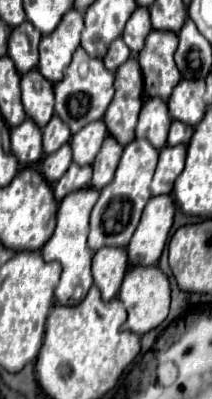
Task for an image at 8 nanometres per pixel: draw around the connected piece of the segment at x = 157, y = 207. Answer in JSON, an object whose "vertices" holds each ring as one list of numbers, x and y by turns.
{"vertices":[[170,195,150,197,140,225,128,245,130,265,156,265,160,259,174,219,174,199]]}

